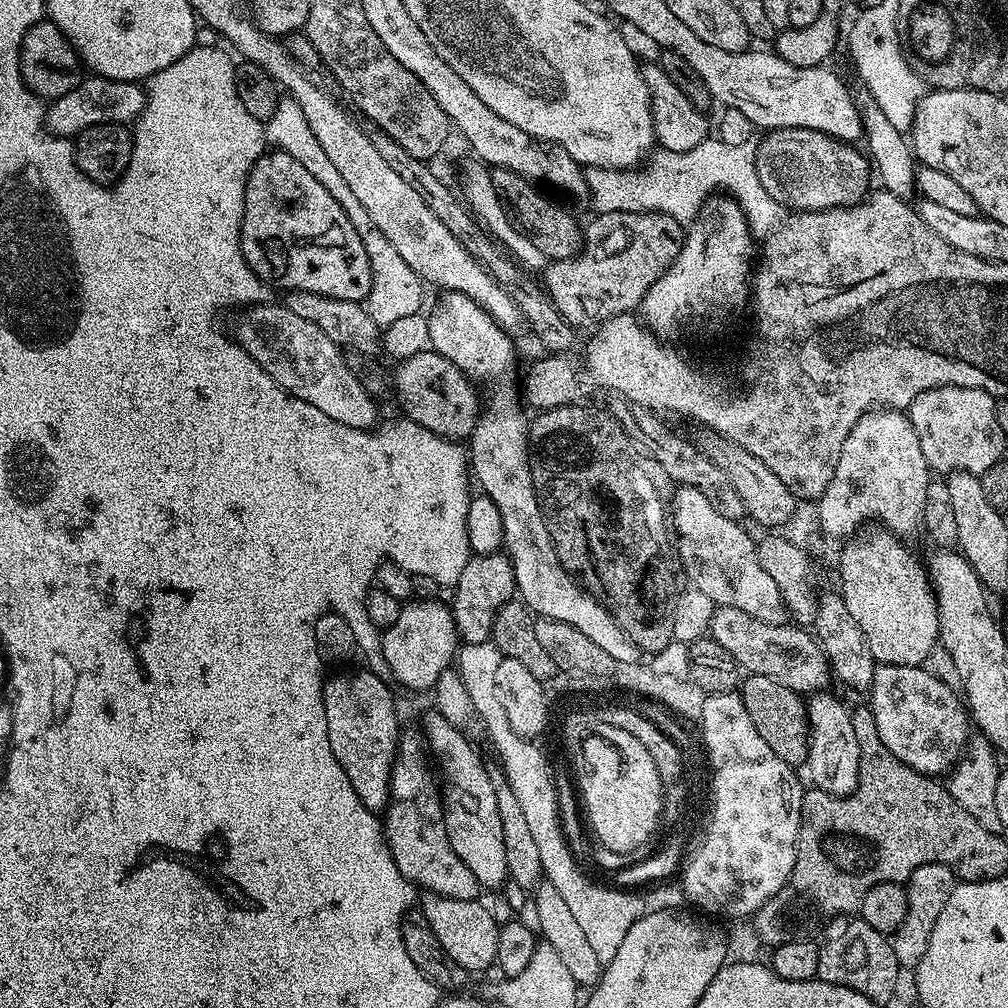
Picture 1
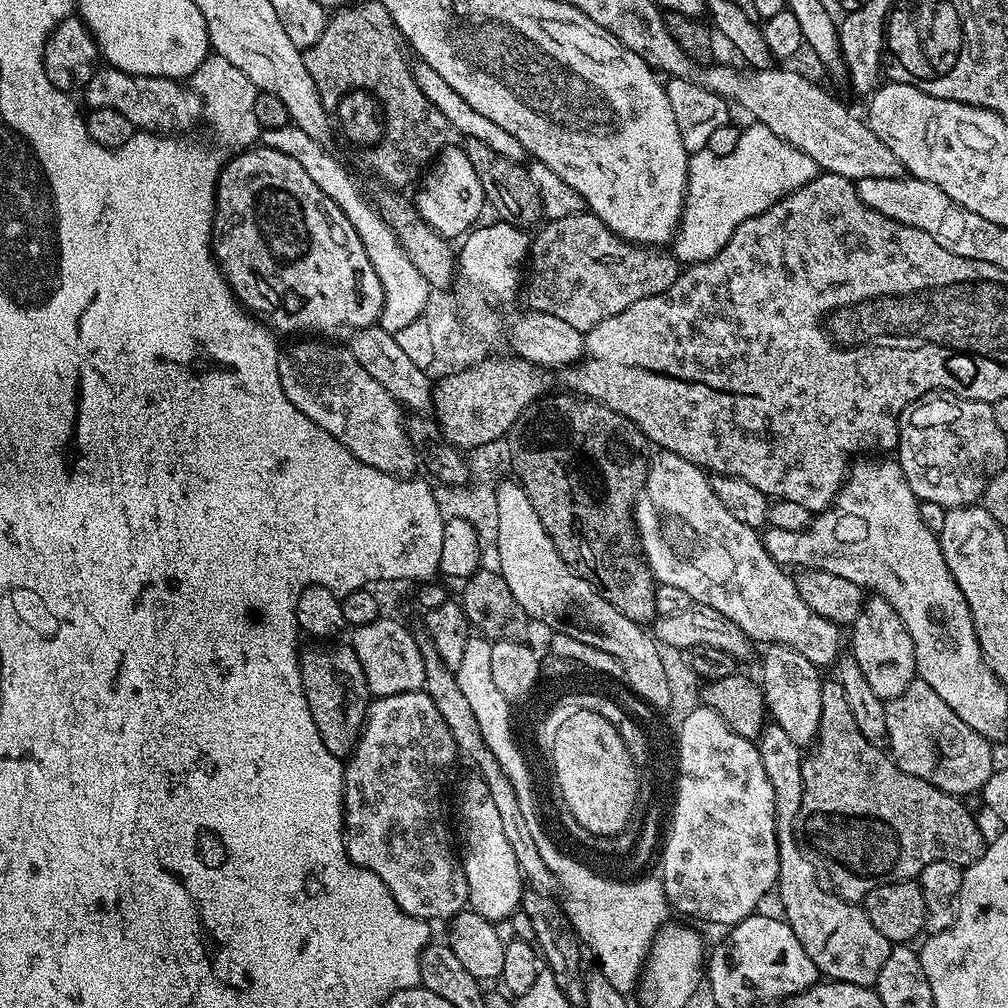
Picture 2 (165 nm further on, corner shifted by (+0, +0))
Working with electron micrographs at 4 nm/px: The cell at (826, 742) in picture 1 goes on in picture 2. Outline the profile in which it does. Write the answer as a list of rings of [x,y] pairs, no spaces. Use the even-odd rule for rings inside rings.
[[[770,644],[763,649],[764,661],[760,664],[760,676],[758,683],[764,689],[764,706],[771,723],[782,726],[789,738],[802,750],[807,749],[816,739],[818,722],[822,718],[822,672],[816,665],[812,664],[798,650],[794,650],[785,644]]]

